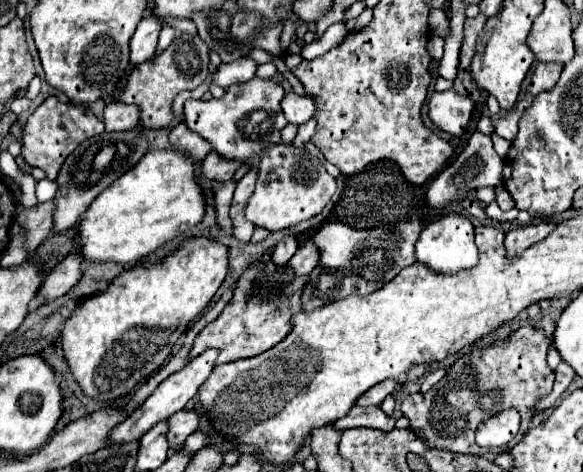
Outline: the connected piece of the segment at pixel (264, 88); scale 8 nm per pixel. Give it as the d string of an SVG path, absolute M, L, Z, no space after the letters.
M252 78L248 82L230 86L228 92L218 100L188 100L184 104L184 122L192 132L200 134L212 146L212 152L228 160L250 164L264 148L270 146L272 126L276 126L276 122L282 118L282 98L284 88L278 80Z

